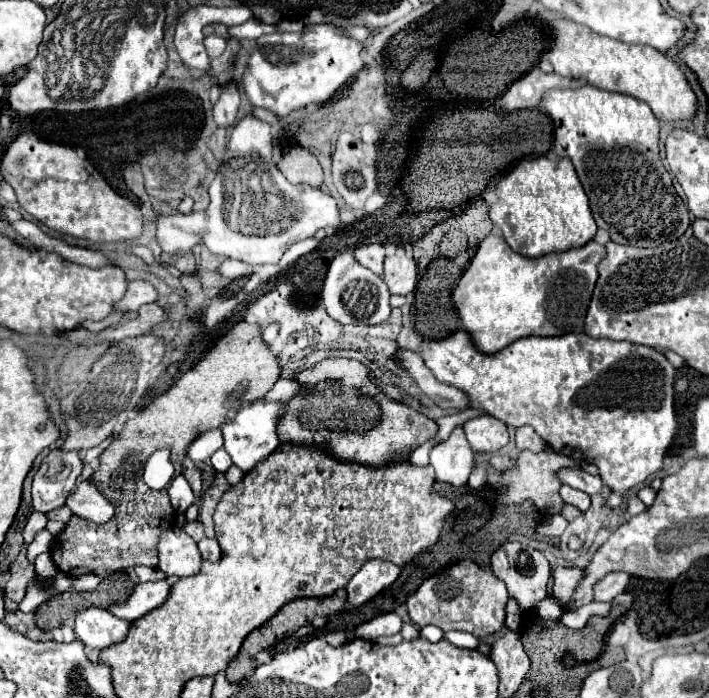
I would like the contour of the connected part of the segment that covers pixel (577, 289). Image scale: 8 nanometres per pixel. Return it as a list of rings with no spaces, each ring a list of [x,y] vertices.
[[[487,236],[471,260],[469,268],[461,276],[457,288],[453,290],[453,302],[457,306],[463,328],[471,332],[473,342],[485,354],[499,352],[511,342],[525,336],[561,336],[561,334],[579,334],[583,330],[585,314],[599,278],[597,266],[605,258],[605,246],[589,240],[585,246],[571,248],[565,252],[555,252],[539,258],[523,258],[515,254],[503,236]]]

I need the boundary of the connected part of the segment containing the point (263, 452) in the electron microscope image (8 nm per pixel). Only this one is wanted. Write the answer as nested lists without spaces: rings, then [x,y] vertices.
[[[263,400],[247,404],[239,412],[235,412],[221,426],[225,438],[225,450],[231,456],[233,464],[239,466],[243,472],[249,472],[257,462],[265,460],[281,444],[277,436],[277,426],[285,414],[287,414],[285,402],[263,402]]]

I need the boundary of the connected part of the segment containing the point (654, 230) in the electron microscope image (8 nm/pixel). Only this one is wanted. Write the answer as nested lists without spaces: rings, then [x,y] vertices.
[[[585,84],[579,90],[547,92],[547,98],[543,98],[541,108],[553,118],[555,154],[571,158],[589,198],[593,218],[599,228],[609,232],[613,242],[623,246],[649,248],[677,240],[685,234],[685,230],[691,226],[691,216],[685,202],[673,188],[671,174],[665,170],[659,158],[659,120],[647,104],[631,96],[595,90]]]

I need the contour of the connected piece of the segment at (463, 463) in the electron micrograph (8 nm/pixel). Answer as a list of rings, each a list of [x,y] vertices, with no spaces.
[[[457,427],[445,444],[431,450],[431,466],[435,468],[437,480],[453,486],[463,486],[473,470],[473,450],[463,431]]]

